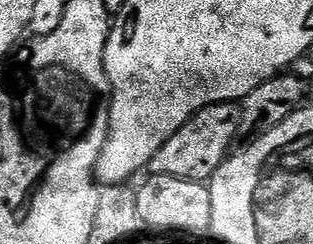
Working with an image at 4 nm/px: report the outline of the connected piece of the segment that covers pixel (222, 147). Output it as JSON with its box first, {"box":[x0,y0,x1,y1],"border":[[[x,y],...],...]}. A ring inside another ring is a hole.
{"box":[149,103,239,181],"border":[[[238,103],[214,104],[205,106],[196,116],[189,118],[157,154],[153,154],[149,165],[150,175],[172,176],[186,180],[210,181],[212,174],[223,165],[232,151],[231,143],[236,143],[239,135],[239,109]]]}

